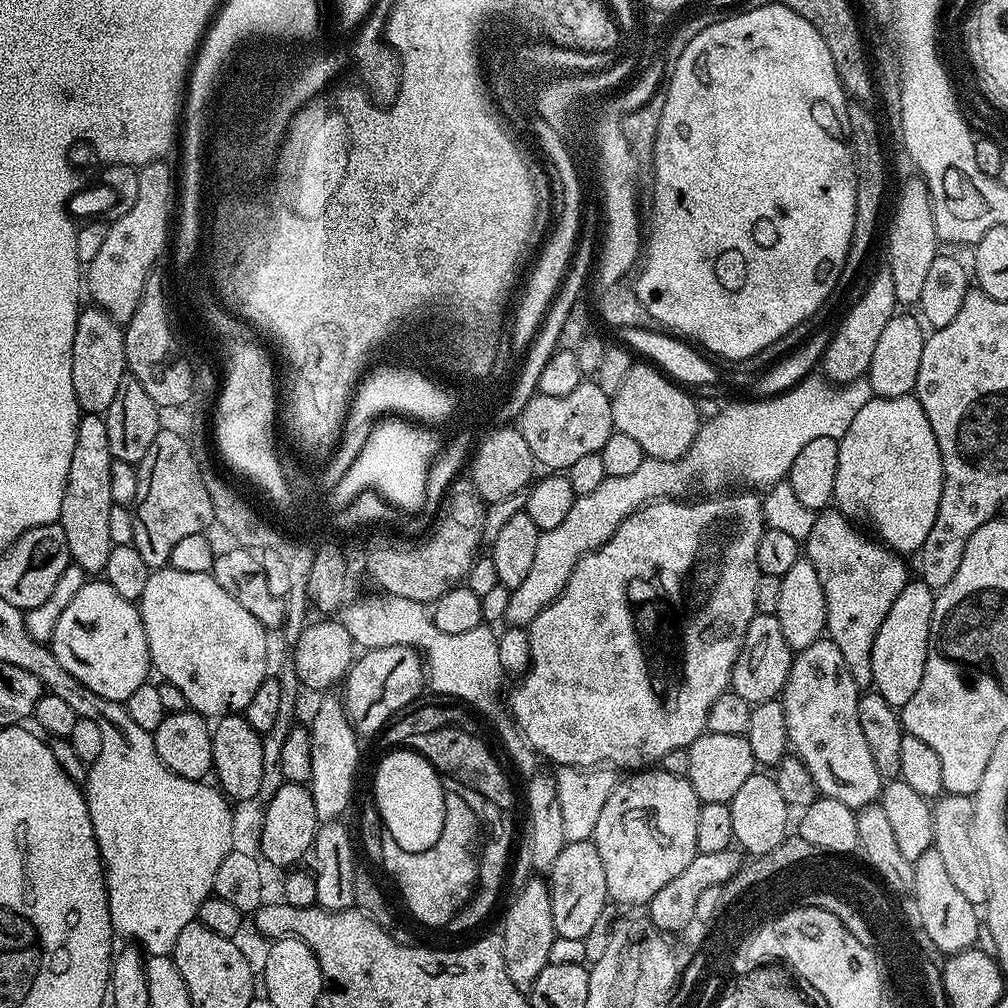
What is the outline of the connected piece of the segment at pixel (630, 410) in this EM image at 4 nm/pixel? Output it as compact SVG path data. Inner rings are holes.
M648 362L633 363L630 374L626 374L622 386L618 386L611 396L613 429L636 439L645 457L654 460L682 459L690 450L702 423L695 399L684 392L688 393L660 368Z

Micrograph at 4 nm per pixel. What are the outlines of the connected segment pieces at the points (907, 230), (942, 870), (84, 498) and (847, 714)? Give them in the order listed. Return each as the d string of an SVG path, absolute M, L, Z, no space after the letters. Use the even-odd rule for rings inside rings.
M919 178L908 180L900 197L896 200L896 213L892 216L892 225L888 228L888 264L887 271L894 278L894 294L897 305L919 305L922 298L922 286L926 283L926 273L934 258L938 255L938 237L936 223L934 222L934 210L932 199L928 193L928 187Z
M935 846L928 848L914 862L914 886L912 887L916 902L914 908L921 915L922 926L930 939L940 951L947 954L964 952L979 941L982 920L976 917L977 905L970 903L954 886L946 865L942 863L942 854L938 854Z
M81 415L78 438L74 442L74 458L70 458L70 474L66 478L66 490L58 523L62 530L66 530L66 543L70 546L72 563L77 564L85 574L103 573L106 558L110 558L113 546L109 531L109 515L113 506L110 498L112 461L103 415Z
M831 638L810 642L810 646L793 655L788 681L784 683L782 693L789 745L809 772L817 793L821 797L842 802L853 810L877 803L882 791L880 771L874 764L874 754L870 754L870 746L866 746L866 738L862 734L862 722L858 722L858 702L861 695L861 689L857 688L842 658L842 650L834 646Z

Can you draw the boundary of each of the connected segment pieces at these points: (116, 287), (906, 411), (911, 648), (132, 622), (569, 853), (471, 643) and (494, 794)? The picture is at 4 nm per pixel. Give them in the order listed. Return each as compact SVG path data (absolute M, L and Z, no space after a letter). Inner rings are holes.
M167 159L163 160L155 160L154 162L150 162L149 164L143 165L139 169L138 172L138 198L135 199L134 204L130 206L128 210L121 216L115 217L108 225L108 233L106 234L106 242L103 243L101 249L99 249L99 253L94 257L94 260L86 265L86 292L92 295L91 303L95 305L95 307L101 308L102 310L106 310L106 314L110 314L110 318L114 318L117 320L121 326L127 325L128 320L130 318L134 318L134 310L138 310L138 302L142 298L142 294L144 293L144 287L146 286L146 282L148 281L148 275L157 267L156 259L159 258L160 255L164 252L164 247L169 247L170 244L170 226L168 230L168 223L170 225L174 220L174 205L178 200L178 184L174 179L172 181L172 168L168 165L169 161Z
M873 395L866 406L858 410L854 422L850 422L850 430L838 441L838 475L834 477L832 495L835 507L849 520L869 524L875 539L897 554L919 553L922 542L926 542L926 534L930 534L930 526L934 526L934 518L938 518L943 481L938 442L934 430L930 430L930 418L926 418L926 410L922 410L915 395L898 398Z
M913 579L904 587L902 594L894 598L894 606L890 606L890 614L886 614L886 622L878 626L878 638L874 638L872 651L872 684L875 691L880 692L882 698L886 698L886 702L890 702L897 710L903 708L906 702L910 702L910 698L914 698L914 690L918 690L918 685L922 683L922 674L926 670L930 622L935 601L934 590L920 579Z
M103 578L89 579L82 586L82 590L74 594L70 606L62 610L62 618L58 618L58 626L54 626L50 647L54 658L58 658L62 670L69 672L74 679L82 682L82 686L94 690L94 694L107 700L125 702L134 690L138 690L146 683L150 676L152 659L148 653L146 630L142 626L140 609L133 601L122 598L122 594L116 593L114 586L110 586Z
M592 840L565 843L558 858L554 858L546 876L546 883L550 894L550 914L554 914L556 935L587 941L588 935L595 930L604 907L610 904L606 870L602 870L602 857L598 855L595 843Z
M387 594L375 595L364 596L353 604L348 602L343 605L342 622L346 630L350 630L350 638L357 649L410 646L422 653L426 684L435 695L455 698L471 706L477 713L485 712L488 716L502 708L500 683L506 679L506 673L502 662L498 662L497 633L492 633L487 623L480 623L476 629L464 634L446 634L445 631L438 630L429 609L417 600Z
M444 730L436 734L414 736L410 738L408 748L426 757L441 775L474 789L503 812L510 811L516 800L518 802L518 796L515 796L512 784L501 764L485 742L476 737L473 731L469 730L466 734L460 734L460 732Z

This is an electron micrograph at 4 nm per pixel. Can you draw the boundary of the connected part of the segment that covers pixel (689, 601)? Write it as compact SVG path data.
M728 490L723 494L712 494L708 500L700 500L697 504L683 504L685 501L680 498L665 498L663 500L654 500L651 504L644 504L634 514L630 514L630 518L626 518L622 522L622 526L618 526L618 530L614 530L614 534L607 540L602 547L594 552L588 552L578 562L578 566L574 566L574 570L570 574L570 578L566 582L566 586L560 592L560 597L550 606L546 606L538 614L538 618L534 618L532 624L527 625L528 641L530 642L530 658L532 663L527 672L523 673L520 685L512 692L512 697L507 697L506 708L509 708L511 719L515 720L518 727L522 730L522 734L526 738L526 742L530 742L530 746L536 751L537 757L553 760L553 765L563 766L565 768L595 768L597 766L611 766L613 769L628 768L624 770L647 770L653 766L659 765L662 758L666 758L666 754L670 754L670 750L678 750L679 748L689 748L690 745L700 736L704 735L708 727L708 711L710 706L714 706L716 699L729 691L732 683L732 667L740 653L740 647L744 641L746 634L746 626L750 626L750 622L758 615L754 606L754 590L758 586L758 578L760 575L760 567L756 559L758 558L758 538L762 538L765 530L764 523L764 506L761 497L752 490Z

